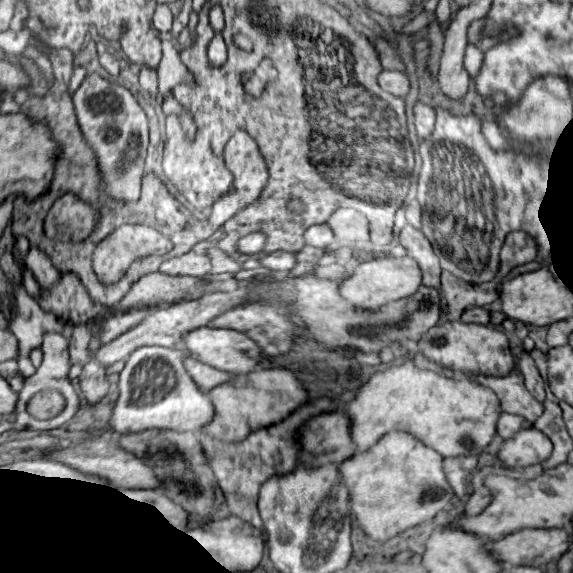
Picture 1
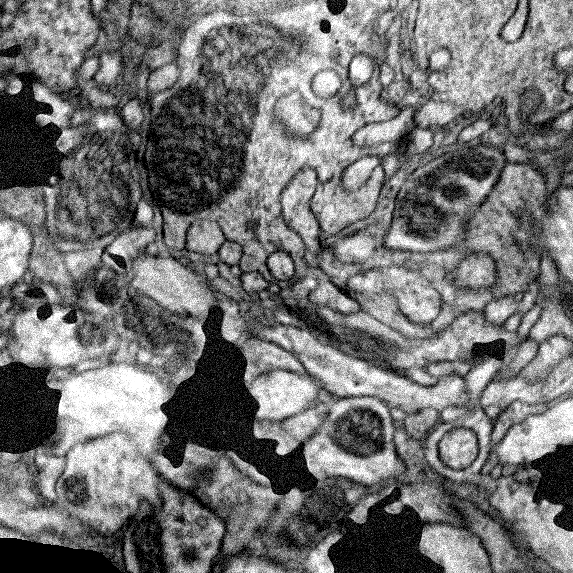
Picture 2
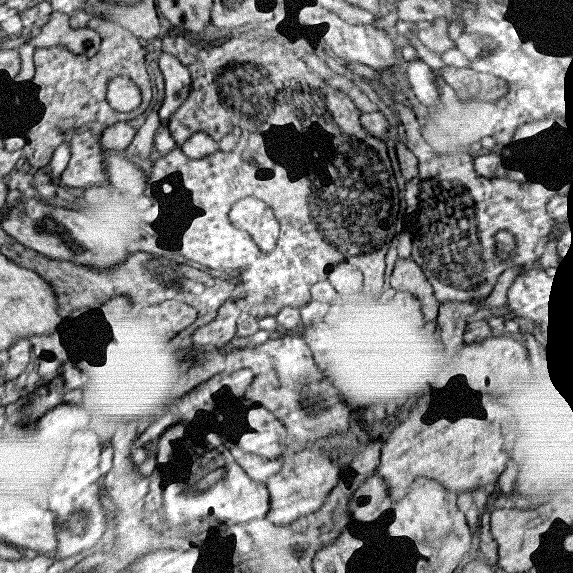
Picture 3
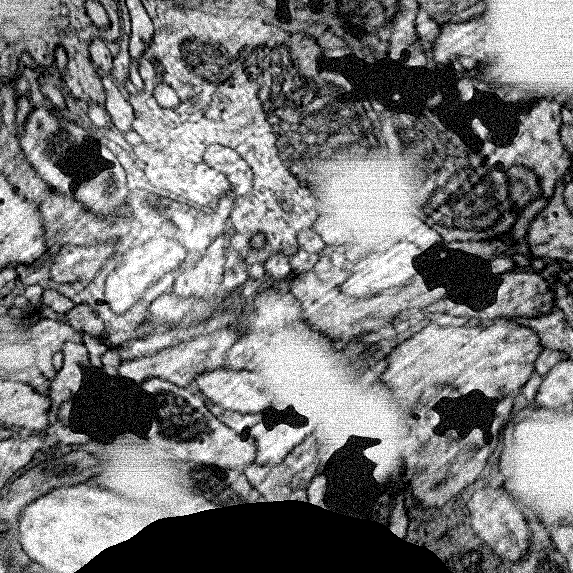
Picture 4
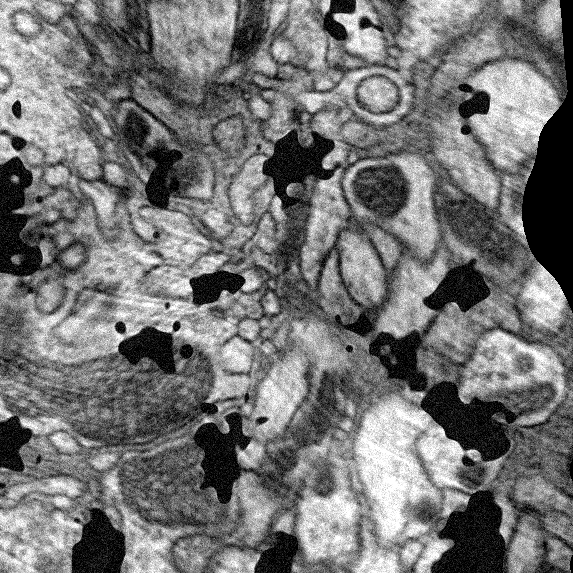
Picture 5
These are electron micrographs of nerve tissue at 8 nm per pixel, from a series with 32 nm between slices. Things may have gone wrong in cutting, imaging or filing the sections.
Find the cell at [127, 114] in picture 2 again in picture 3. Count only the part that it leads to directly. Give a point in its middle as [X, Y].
[405, 158]

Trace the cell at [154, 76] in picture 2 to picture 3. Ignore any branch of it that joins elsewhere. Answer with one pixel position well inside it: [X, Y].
[374, 124]

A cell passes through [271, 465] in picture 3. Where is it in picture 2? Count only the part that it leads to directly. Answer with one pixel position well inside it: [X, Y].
[310, 424]

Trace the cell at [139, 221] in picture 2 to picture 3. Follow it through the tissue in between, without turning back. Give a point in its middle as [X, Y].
[404, 246]

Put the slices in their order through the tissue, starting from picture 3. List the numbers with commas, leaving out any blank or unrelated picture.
3, 4, 1, 5, 2

